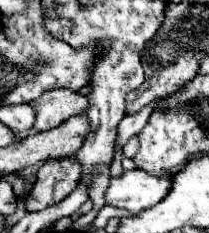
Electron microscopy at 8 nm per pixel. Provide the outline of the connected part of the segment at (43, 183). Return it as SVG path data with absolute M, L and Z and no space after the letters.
M75 156L47 160L37 172L37 182L25 200L27 212L43 210L55 202L61 202L67 194L71 194L71 190L75 190L79 176L81 164Z

